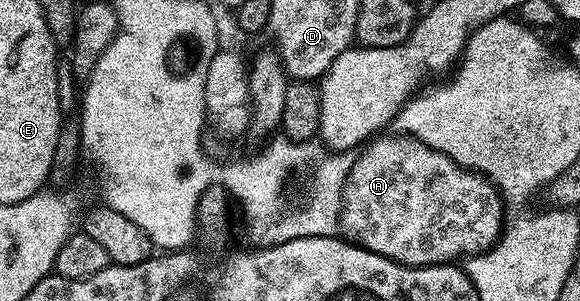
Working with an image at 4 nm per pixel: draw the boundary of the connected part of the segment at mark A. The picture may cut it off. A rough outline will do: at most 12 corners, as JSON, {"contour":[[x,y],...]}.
{"contour":[[376,139],[345,240],[396,264],[493,247],[498,189],[416,139]]}

